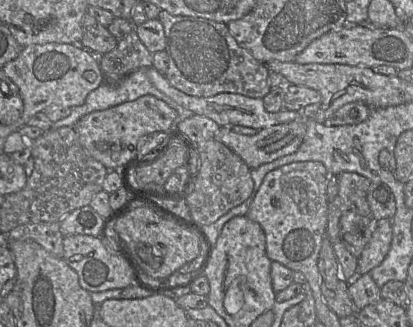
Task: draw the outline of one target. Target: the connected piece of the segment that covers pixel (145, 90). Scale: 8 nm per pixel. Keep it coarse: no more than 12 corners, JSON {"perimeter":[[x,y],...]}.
{"perimeter":[[146,68],[102,83],[54,122],[74,126],[91,112],[155,96],[175,112],[174,126],[194,115],[155,88]]}

